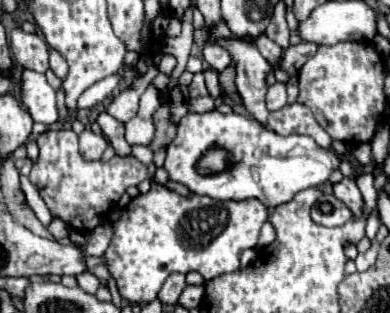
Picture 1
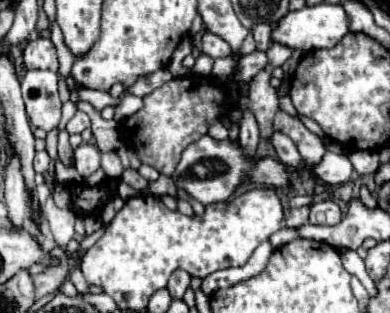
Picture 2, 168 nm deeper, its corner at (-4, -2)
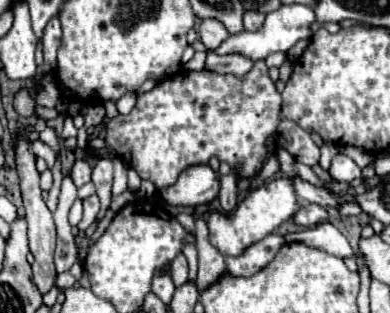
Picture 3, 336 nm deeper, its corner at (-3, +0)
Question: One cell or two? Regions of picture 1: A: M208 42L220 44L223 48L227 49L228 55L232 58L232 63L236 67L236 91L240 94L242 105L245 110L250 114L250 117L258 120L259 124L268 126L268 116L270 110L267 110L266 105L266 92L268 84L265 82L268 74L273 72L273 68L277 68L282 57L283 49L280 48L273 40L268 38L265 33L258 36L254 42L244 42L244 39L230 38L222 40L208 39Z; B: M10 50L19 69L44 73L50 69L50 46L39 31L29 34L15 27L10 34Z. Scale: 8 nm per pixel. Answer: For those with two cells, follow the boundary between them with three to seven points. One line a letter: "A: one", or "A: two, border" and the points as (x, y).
A: two, border (253, 42), (260, 54), (273, 67)
B: one

